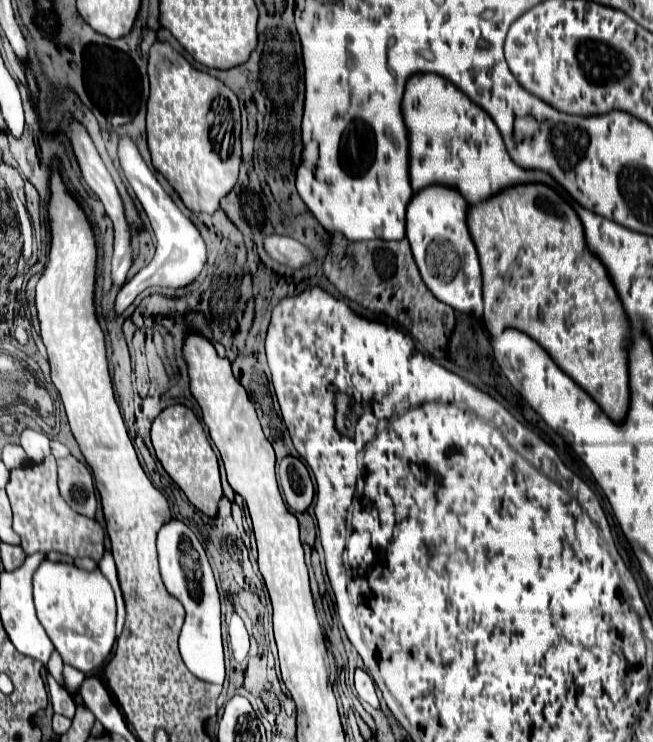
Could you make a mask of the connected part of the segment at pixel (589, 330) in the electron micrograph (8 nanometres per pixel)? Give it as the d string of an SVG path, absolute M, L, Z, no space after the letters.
M546 185L510 187L484 203L470 207L468 229L482 265L484 323L490 335L496 337L508 327L528 333L550 353L556 365L608 413L612 421L622 421L630 397L626 363L630 323L608 271L600 259L588 251L584 229L570 203Z

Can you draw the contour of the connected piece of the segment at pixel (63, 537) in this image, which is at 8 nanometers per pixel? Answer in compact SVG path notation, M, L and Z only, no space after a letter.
M48 457L48 461L40 465L26 465L10 471L10 481L6 485L12 511L14 511L14 531L22 539L22 549L26 555L36 551L48 553L58 551L70 557L90 557L100 561L104 555L104 531L96 519L80 517L80 513L72 511L68 503L60 497L56 485L56 459Z

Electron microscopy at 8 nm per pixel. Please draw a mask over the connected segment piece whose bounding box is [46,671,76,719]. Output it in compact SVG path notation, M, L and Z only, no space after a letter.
M46 671L46 683L48 683L48 693L50 693L50 701L52 701L52 707L54 707L54 713L60 713L64 717L74 717L74 711L76 711L76 705L74 705L74 699L68 691L64 691L58 681Z

